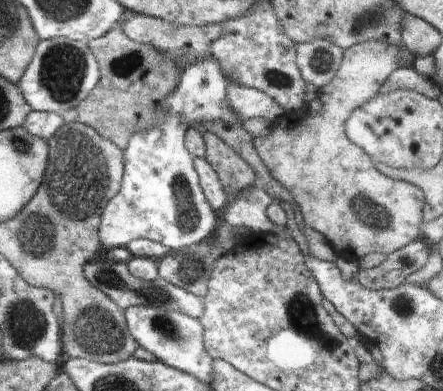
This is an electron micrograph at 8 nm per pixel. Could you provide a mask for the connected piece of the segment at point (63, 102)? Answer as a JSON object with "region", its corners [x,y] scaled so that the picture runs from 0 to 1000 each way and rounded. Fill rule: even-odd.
{"region":[[[158,97],[90,102],[77,146],[50,189],[38,223],[72,281],[126,289],[144,297],[158,279],[174,276],[226,207],[221,156],[201,115]]]}

